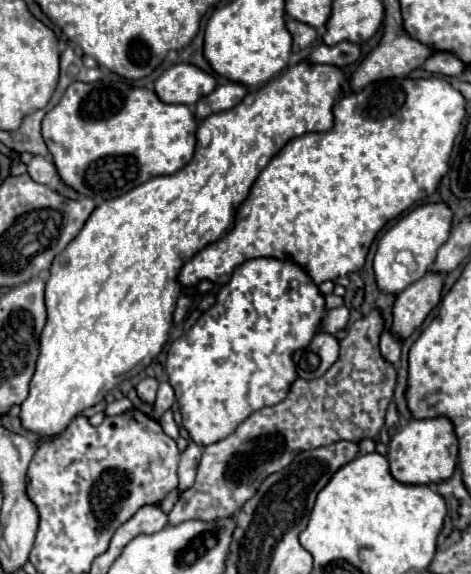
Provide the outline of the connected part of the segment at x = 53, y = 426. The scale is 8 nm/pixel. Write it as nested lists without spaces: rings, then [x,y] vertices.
[[[307,60],[295,64],[293,68],[287,68],[279,78],[271,80],[269,84],[265,84],[259,90],[249,92],[237,106],[233,106],[231,110],[223,110],[223,112],[215,112],[211,116],[207,116],[205,120],[201,120],[199,130],[197,130],[197,150],[193,160],[181,168],[179,172],[167,176],[167,178],[151,178],[145,184],[129,190],[123,196],[117,196],[113,200],[105,200],[103,204],[99,204],[93,214],[89,216],[89,220],[85,222],[83,230],[77,234],[77,238],[61,252],[55,256],[53,264],[51,264],[51,276],[47,280],[47,288],[45,288],[45,306],[47,306],[47,322],[45,328],[41,332],[41,346],[39,346],[39,356],[37,356],[37,364],[35,364],[35,372],[33,372],[33,380],[29,382],[29,396],[23,400],[21,404],[21,426],[29,432],[33,432],[37,436],[37,440],[49,438],[49,436],[57,436],[61,432],[65,432],[65,428],[71,424],[71,420],[81,414],[83,410],[99,404],[105,394],[109,390],[113,390],[119,382],[117,376],[127,374],[129,370],[133,370],[135,366],[143,366],[149,364],[165,346],[165,342],[169,340],[169,330],[171,330],[171,322],[173,322],[173,312],[175,312],[175,302],[181,294],[181,284],[177,280],[183,264],[193,258],[201,248],[205,248],[207,244],[223,238],[225,234],[229,234],[235,226],[237,220],[237,208],[243,204],[243,200],[249,196],[249,190],[253,186],[253,182],[257,180],[259,172],[269,164],[269,160],[293,138],[303,136],[307,132],[327,132],[333,126],[333,104],[337,100],[337,96],[343,90],[343,82],[345,76],[337,66],[319,66],[319,64],[309,64]]]

